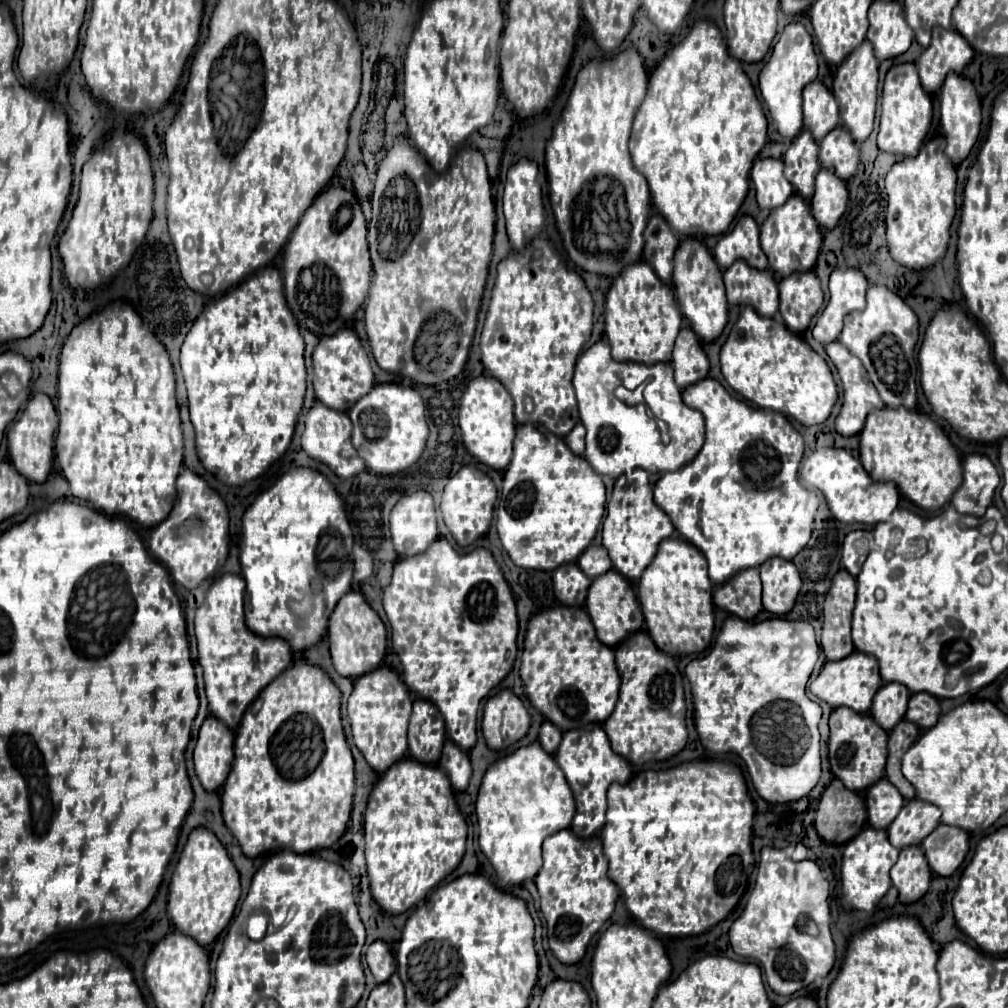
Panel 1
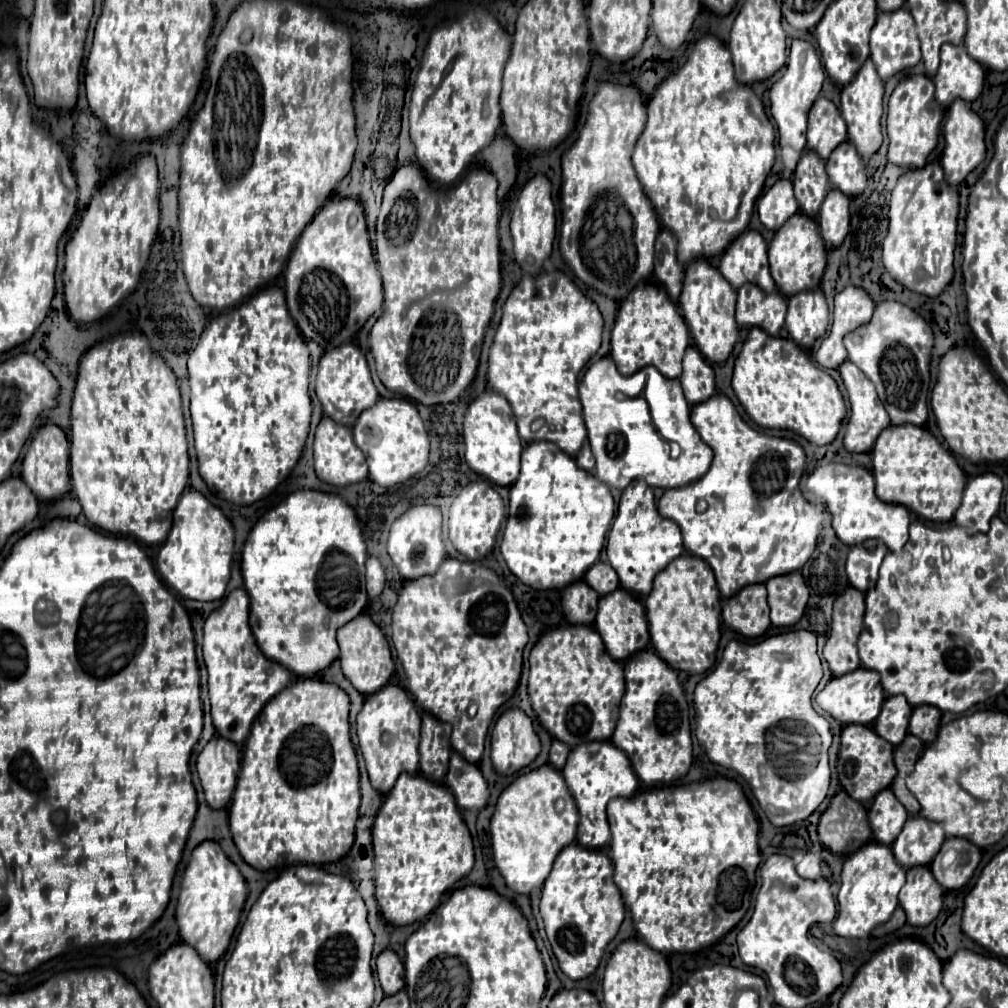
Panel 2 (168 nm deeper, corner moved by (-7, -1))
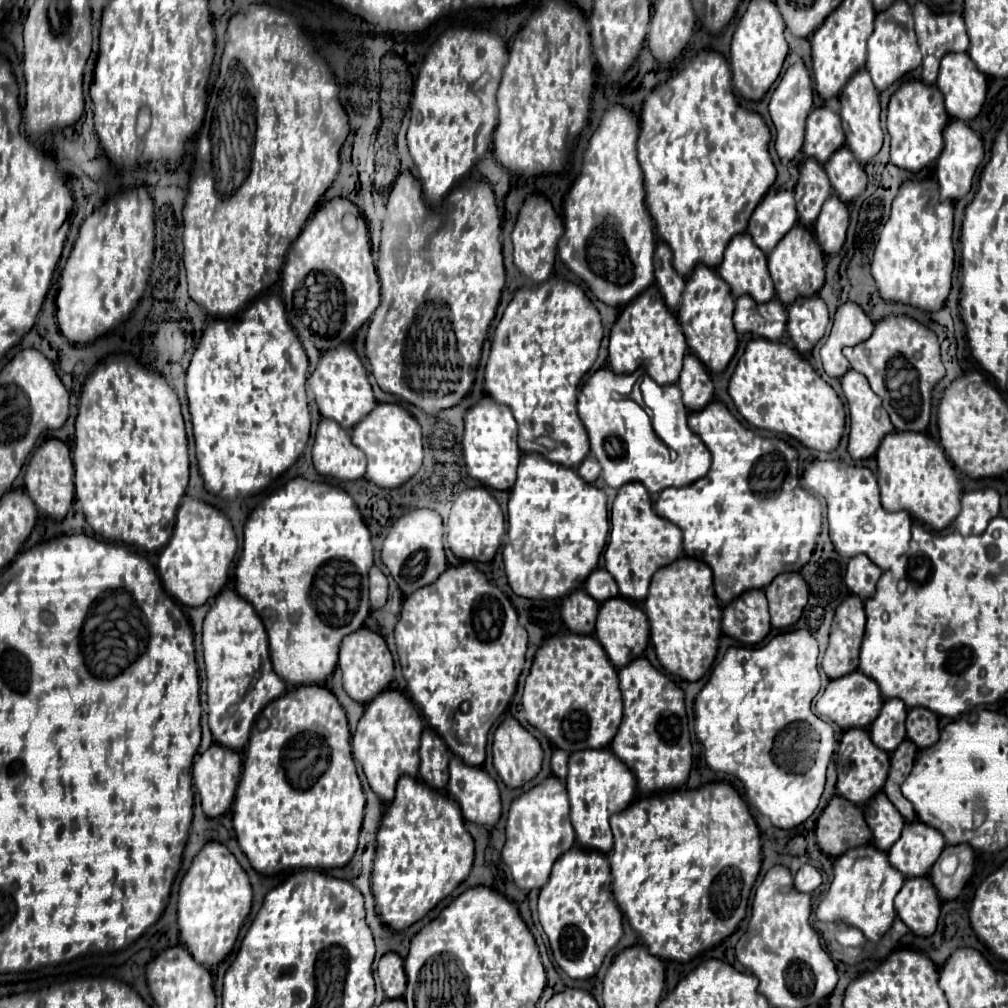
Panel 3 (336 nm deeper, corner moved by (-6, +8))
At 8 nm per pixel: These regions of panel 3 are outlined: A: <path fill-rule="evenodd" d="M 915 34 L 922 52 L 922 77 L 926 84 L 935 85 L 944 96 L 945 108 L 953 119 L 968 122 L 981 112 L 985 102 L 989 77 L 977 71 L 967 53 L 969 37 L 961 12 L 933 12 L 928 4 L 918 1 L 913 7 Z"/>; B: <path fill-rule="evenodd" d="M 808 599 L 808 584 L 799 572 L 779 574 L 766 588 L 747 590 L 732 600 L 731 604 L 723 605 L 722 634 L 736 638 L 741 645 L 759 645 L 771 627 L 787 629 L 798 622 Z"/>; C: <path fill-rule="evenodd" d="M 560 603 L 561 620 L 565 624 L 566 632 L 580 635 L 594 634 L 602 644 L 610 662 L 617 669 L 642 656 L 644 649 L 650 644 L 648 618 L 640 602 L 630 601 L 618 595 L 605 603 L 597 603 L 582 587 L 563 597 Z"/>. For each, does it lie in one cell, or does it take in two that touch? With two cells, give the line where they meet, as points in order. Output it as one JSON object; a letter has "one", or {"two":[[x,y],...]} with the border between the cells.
{"A":{"two":[[966,51],[948,51],[940,59],[935,84]]},"B":{"two":[[763,589],[768,604],[771,626]]},"C":{"two":[[599,603],[594,622],[594,633]]}}

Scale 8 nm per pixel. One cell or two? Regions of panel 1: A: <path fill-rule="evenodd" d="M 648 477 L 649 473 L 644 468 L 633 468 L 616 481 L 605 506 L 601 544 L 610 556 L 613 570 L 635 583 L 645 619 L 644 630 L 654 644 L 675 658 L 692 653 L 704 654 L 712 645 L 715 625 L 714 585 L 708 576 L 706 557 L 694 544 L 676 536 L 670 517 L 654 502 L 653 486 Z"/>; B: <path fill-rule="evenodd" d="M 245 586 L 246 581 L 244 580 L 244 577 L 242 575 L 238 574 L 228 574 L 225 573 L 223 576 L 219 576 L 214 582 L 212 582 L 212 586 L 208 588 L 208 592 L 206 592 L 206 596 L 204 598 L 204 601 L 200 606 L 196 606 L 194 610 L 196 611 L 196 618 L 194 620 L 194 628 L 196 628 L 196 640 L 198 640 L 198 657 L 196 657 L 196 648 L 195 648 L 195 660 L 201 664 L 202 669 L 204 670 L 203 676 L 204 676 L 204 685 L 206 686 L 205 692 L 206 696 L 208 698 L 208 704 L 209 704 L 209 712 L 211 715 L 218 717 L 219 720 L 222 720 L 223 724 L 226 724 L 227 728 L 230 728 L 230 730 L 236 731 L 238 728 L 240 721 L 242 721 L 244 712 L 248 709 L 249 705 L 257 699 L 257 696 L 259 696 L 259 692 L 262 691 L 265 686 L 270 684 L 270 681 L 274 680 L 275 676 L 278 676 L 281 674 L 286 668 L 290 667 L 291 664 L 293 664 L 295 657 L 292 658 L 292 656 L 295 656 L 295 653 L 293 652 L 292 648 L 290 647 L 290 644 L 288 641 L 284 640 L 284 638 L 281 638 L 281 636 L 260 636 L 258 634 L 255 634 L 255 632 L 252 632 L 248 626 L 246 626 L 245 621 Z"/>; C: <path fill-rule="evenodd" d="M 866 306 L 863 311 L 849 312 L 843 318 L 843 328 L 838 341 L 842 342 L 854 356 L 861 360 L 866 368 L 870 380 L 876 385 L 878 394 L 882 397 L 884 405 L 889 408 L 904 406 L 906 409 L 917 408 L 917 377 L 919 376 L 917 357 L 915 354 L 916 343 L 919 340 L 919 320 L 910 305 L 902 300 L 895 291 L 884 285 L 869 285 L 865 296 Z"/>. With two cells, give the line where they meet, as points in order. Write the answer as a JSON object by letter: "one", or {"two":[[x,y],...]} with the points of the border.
{"A":{"two":[[675,536],[665,537],[660,542],[653,558],[635,583]]},"B":"one","C":"one"}

